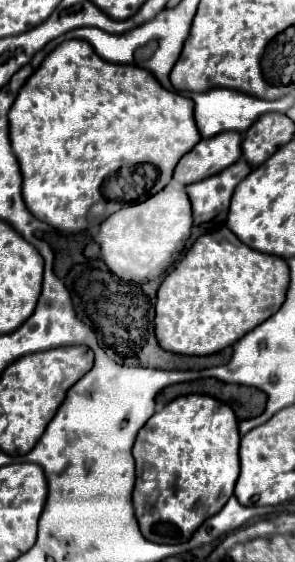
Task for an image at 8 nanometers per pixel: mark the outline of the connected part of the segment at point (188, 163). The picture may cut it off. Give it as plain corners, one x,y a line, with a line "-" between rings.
225,131
211,139
201,139
175,167
173,179
183,187
215,175
241,157
241,133

